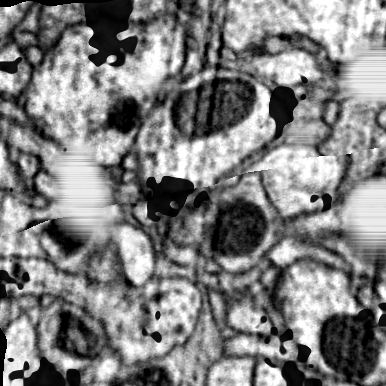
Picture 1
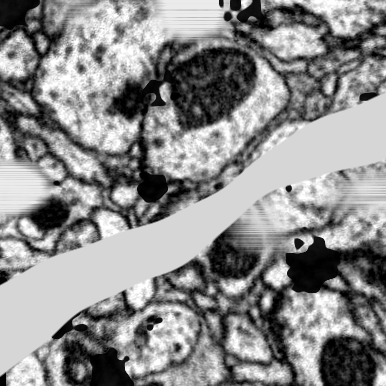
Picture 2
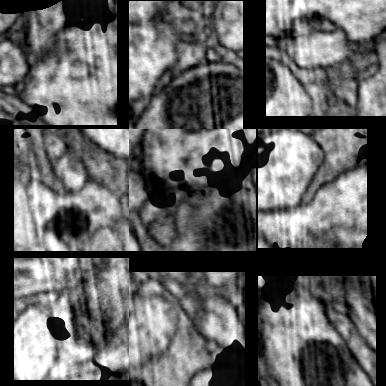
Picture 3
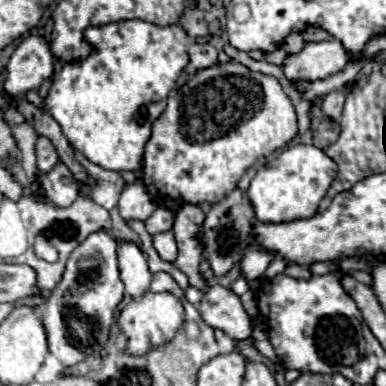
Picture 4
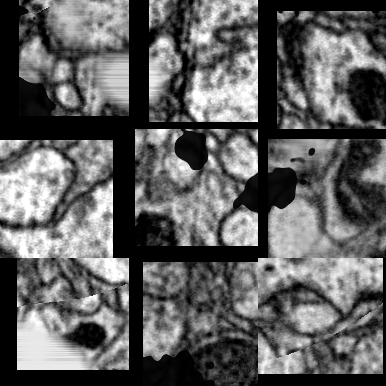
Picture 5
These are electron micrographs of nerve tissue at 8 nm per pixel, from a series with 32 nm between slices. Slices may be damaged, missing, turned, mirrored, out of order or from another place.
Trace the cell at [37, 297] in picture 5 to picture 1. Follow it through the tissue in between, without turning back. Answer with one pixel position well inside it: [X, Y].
[45, 184]

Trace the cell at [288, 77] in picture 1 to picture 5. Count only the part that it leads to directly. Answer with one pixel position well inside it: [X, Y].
[310, 319]

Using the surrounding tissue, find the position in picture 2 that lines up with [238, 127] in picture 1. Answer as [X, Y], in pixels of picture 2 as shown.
[241, 108]

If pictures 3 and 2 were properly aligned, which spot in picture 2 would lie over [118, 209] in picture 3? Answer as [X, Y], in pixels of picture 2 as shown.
[99, 201]

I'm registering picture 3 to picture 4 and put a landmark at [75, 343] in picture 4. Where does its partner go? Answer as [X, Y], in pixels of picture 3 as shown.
[89, 335]

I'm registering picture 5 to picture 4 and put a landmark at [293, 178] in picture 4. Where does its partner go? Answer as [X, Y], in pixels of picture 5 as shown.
[30, 180]

